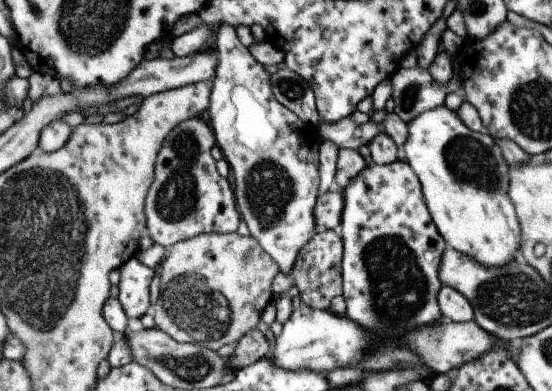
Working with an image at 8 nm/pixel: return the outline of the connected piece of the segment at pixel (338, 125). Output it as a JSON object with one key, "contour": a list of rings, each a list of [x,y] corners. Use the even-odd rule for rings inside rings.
{"contour":[[[352,118],[332,122],[332,124],[322,120],[319,124],[319,130],[324,140],[332,140],[334,144],[338,144],[340,149],[359,151],[364,146],[370,146],[376,134],[384,133],[382,124],[374,124],[373,121],[368,121],[360,126]]]}

